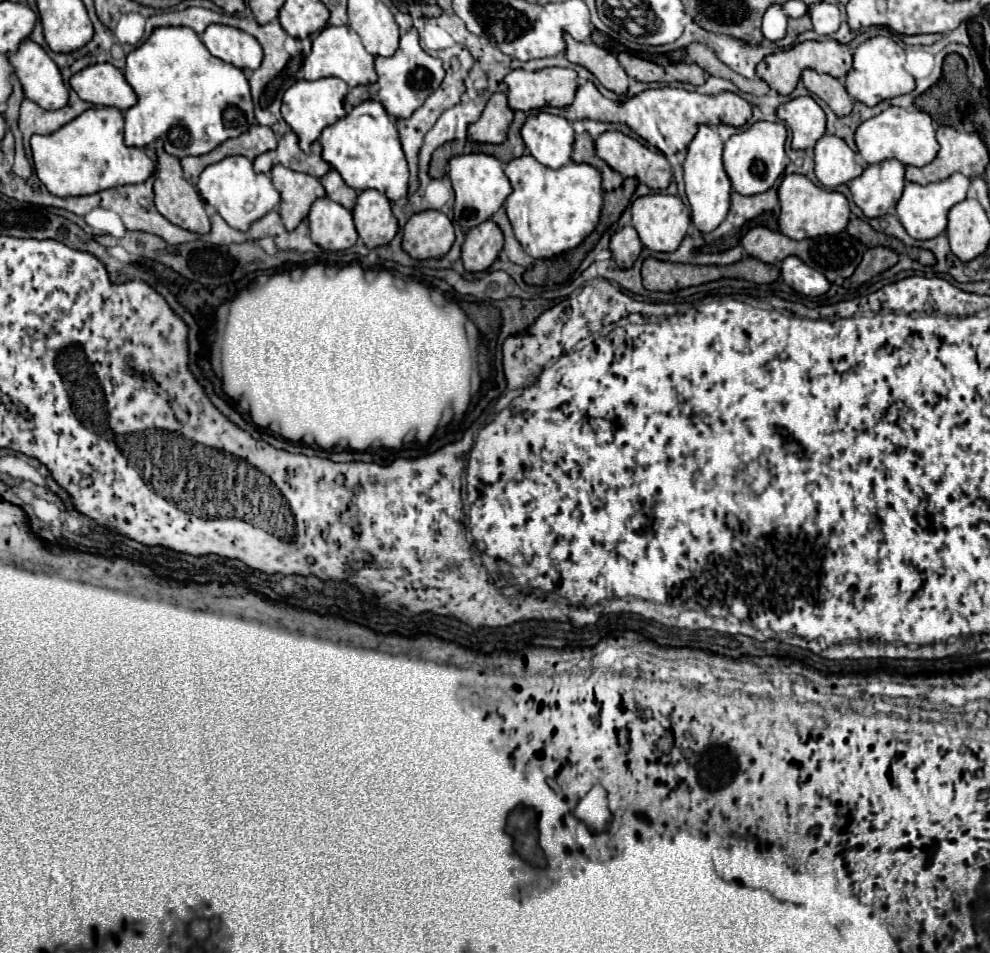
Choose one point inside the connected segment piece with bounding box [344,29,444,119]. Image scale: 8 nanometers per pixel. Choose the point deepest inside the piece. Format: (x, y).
(402, 87)

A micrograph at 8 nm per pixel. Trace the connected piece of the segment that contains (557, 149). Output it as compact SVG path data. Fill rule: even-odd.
M540 111L536 115L528 115L520 135L524 139L526 153L538 163L550 169L560 169L572 161L570 151L574 143L574 129L568 119Z

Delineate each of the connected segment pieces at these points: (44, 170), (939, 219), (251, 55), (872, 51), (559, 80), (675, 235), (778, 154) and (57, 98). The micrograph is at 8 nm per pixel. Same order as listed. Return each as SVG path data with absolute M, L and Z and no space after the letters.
M100 107L84 111L84 115L78 115L52 135L34 135L32 159L36 175L56 197L92 195L110 187L144 183L152 175L154 163L142 149L124 145L122 129L122 111L116 107Z
M952 175L952 179L944 179L940 183L928 183L928 185L918 185L918 183L906 183L904 193L900 201L896 203L896 213L906 229L906 233L918 241L922 239L934 239L946 231L948 225L948 211L966 199L970 187L970 179L964 175Z
M210 25L202 33L202 43L214 57L218 57L224 63L230 63L238 69L256 71L264 59L260 43L256 43L256 39L252 39L252 35L248 35L236 27Z
M878 35L878 37L864 41L854 51L854 69L846 75L848 95L868 107L874 107L884 99L912 93L916 89L916 83L914 83L914 77L904 69L904 63L906 63L904 49L896 41L892 41L890 37Z
M548 67L540 71L524 71L524 69L514 69L510 71L504 81L508 85L508 105L510 109L520 109L524 113L532 109L542 109L542 107L568 107L574 101L576 89L578 89L578 73L574 69L562 69L562 67Z
M650 193L646 197L638 197L631 205L631 214L632 225L638 231L642 245L652 251L676 251L690 225L690 211L682 199L668 193Z
M756 121L746 131L732 135L724 145L724 169L732 181L732 189L740 195L756 195L768 191L788 165L788 157L784 153L786 137L786 127L782 123L770 121Z
M24 39L18 51L8 59L30 101L38 103L42 109L60 109L68 103L68 89L64 87L62 75L38 43Z

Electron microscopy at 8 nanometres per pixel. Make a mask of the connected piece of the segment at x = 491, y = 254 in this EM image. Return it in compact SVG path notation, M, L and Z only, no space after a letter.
M484 221L466 233L462 245L462 263L470 273L486 271L502 251L504 237L494 221Z

